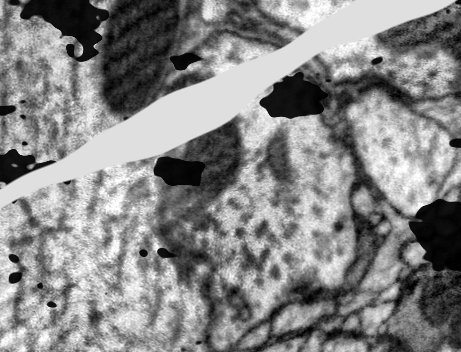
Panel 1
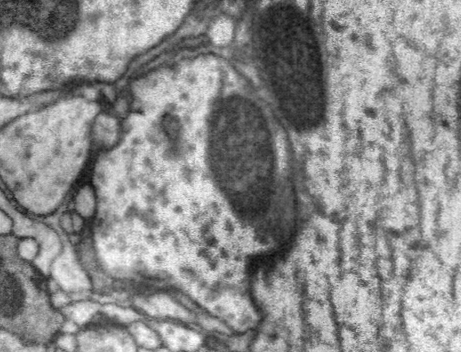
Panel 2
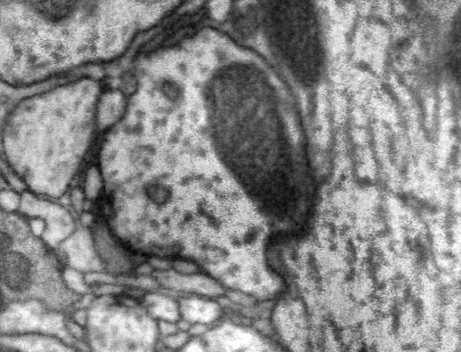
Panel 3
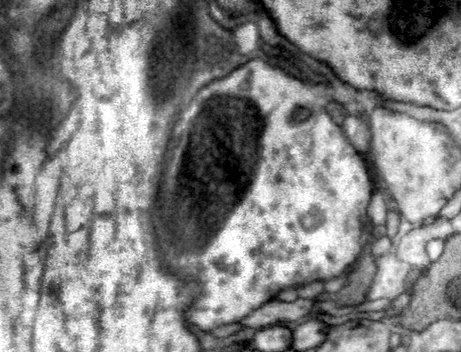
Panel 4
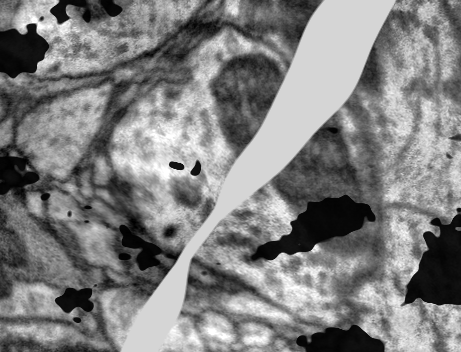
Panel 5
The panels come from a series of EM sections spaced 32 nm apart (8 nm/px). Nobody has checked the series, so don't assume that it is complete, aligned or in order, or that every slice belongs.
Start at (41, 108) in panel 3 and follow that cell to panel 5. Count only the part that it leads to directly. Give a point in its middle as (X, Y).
(55, 132)

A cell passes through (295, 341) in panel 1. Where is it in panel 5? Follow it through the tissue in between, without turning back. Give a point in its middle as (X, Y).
(255, 333)

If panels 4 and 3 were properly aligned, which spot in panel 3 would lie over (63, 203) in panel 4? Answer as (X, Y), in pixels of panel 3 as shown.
(406, 168)

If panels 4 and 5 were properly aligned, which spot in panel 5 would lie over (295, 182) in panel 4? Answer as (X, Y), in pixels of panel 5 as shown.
(186, 146)

